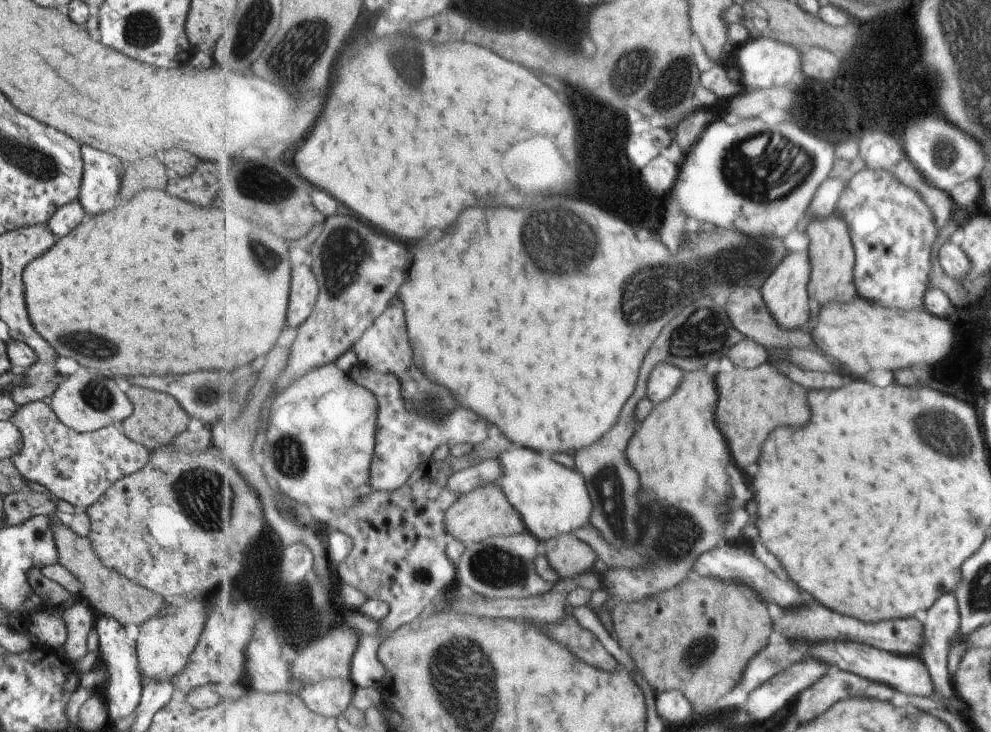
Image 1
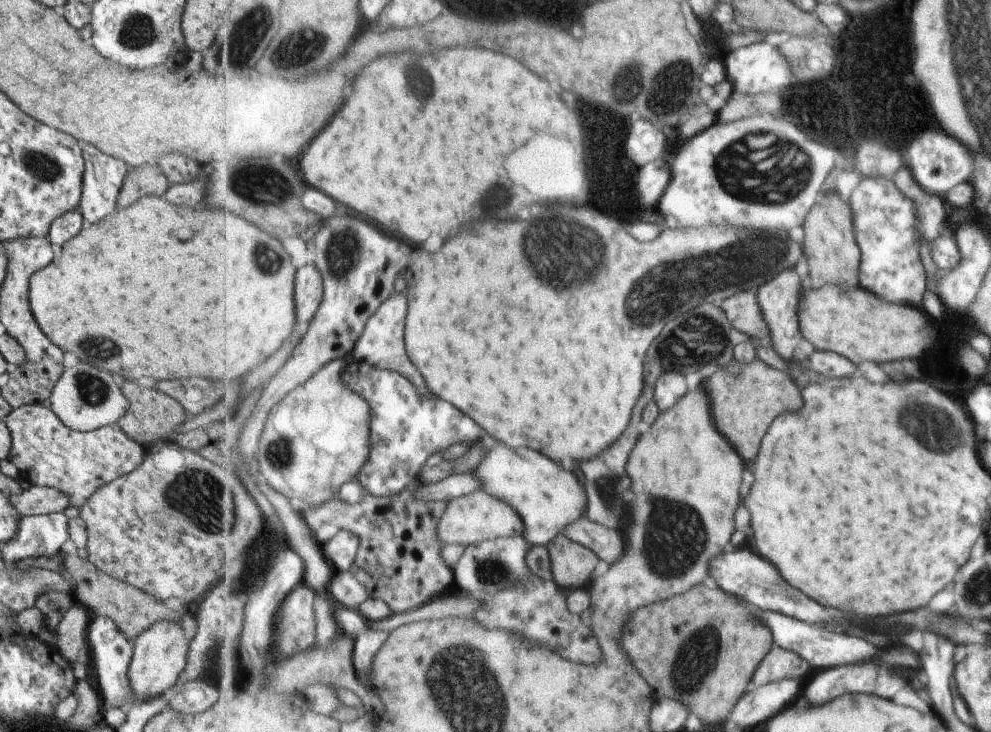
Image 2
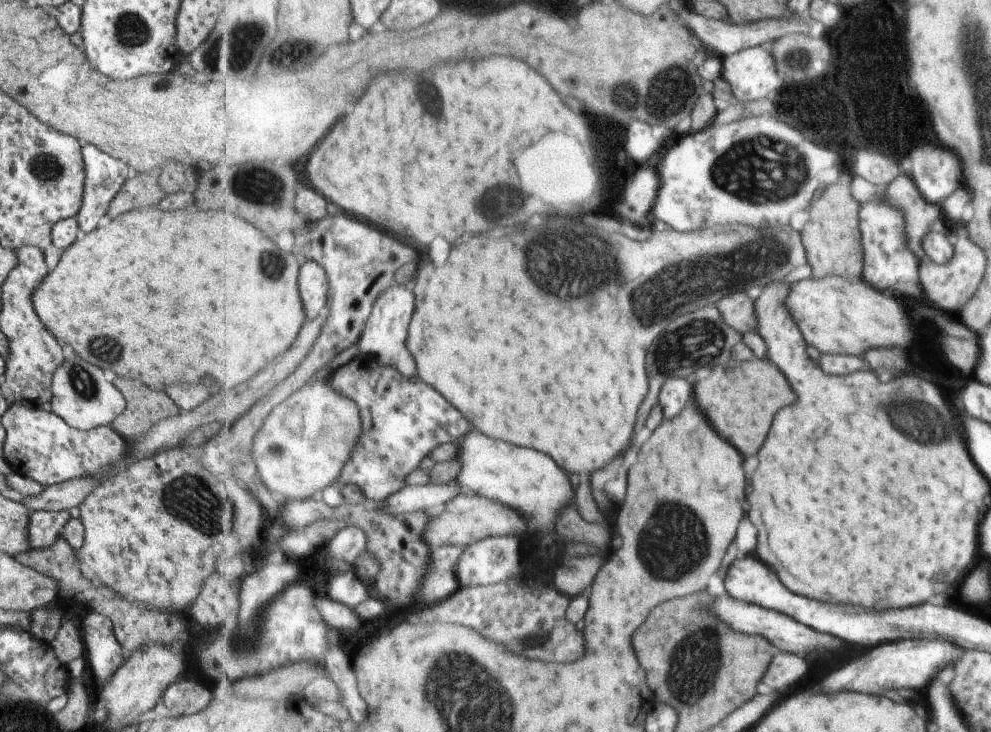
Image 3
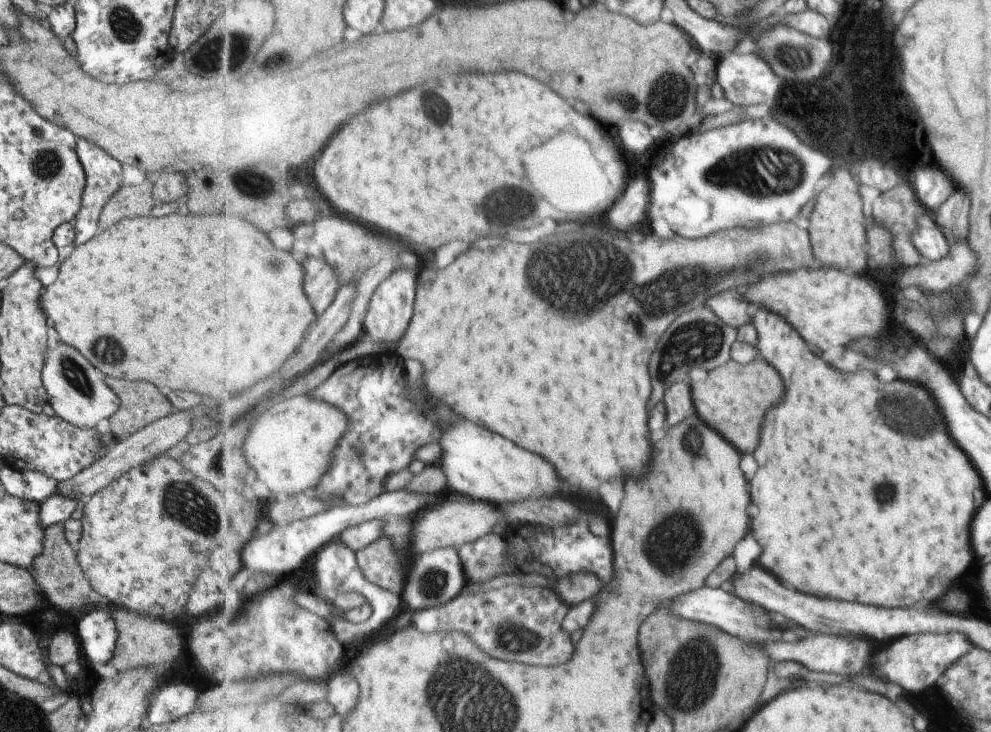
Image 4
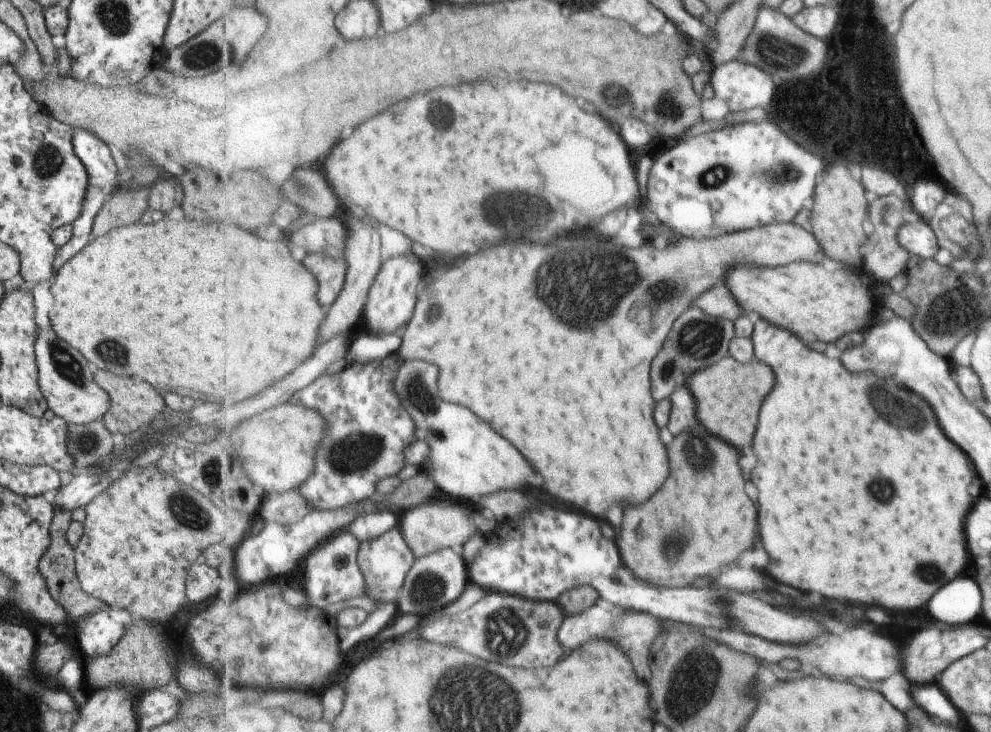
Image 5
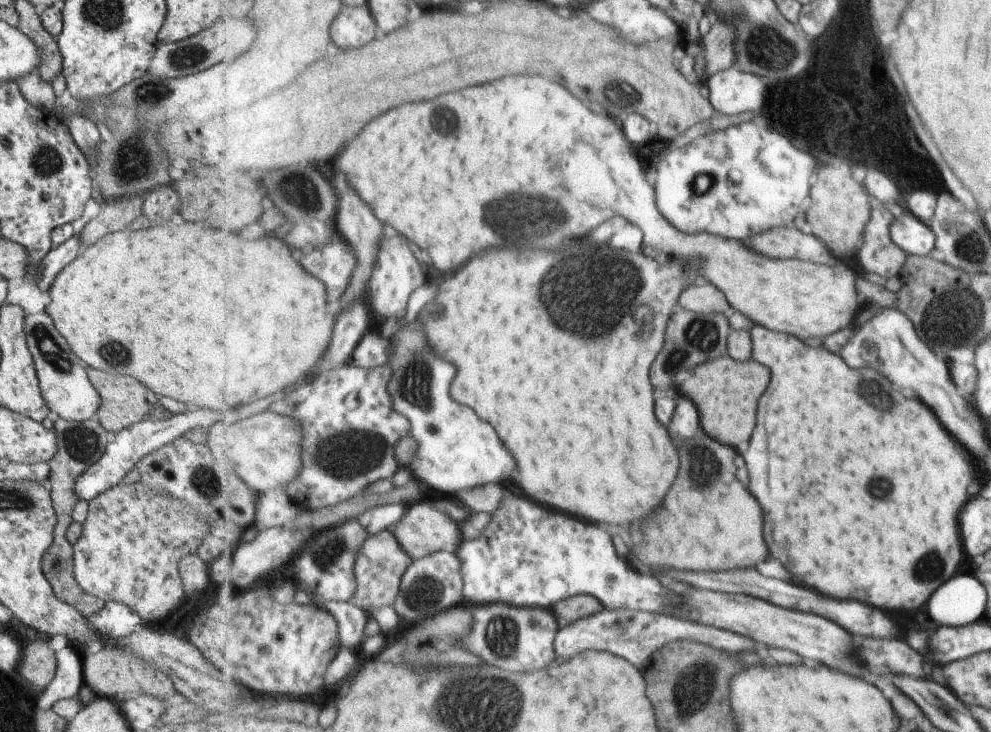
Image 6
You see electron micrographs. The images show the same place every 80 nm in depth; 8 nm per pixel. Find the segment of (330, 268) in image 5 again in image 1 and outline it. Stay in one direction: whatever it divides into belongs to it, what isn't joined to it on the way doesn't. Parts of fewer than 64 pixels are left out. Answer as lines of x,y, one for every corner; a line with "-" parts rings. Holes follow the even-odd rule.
295,265
292,268
291,303
289,322
291,328
299,328
313,314
315,302
320,297
320,285
309,265

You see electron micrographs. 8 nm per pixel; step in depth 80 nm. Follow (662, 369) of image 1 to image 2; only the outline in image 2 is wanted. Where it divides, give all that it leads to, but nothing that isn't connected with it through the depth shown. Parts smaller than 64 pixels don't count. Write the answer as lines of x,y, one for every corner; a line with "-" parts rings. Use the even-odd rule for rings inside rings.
667,371
659,375
654,392
654,400
661,412
669,410
680,401
689,390
682,372

